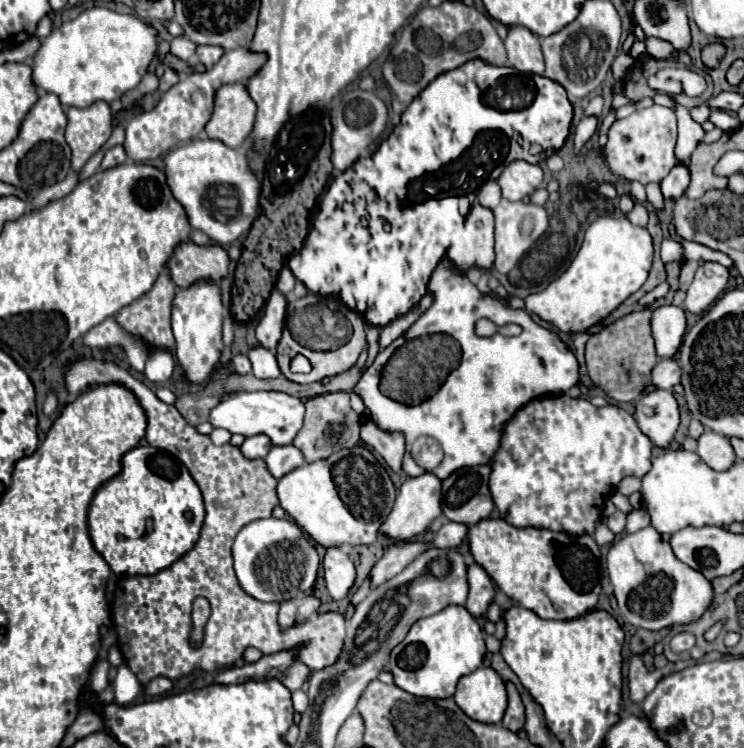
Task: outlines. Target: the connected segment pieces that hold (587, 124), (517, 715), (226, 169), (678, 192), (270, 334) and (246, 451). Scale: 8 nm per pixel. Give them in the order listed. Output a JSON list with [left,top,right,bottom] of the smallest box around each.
[[574,116,598,150],[502,682,524,732],[164,138,260,246],[660,164,690,200],[256,288,288,346],[240,434,272,460]]

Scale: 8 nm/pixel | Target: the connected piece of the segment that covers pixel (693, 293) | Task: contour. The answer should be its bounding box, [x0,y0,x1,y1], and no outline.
[684,262,728,314]

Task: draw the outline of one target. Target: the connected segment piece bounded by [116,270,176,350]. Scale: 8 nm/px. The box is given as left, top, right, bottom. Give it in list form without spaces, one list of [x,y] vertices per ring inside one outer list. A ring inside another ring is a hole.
[[[162,272],[156,280],[156,284],[152,286],[150,292],[146,292],[142,298],[138,298],[136,302],[128,304],[126,308],[122,308],[116,314],[116,320],[120,322],[120,326],[124,326],[130,334],[140,336],[148,346],[152,348],[168,348],[172,350],[172,328],[170,328],[170,312],[172,312],[172,300],[176,294],[176,284],[170,278],[170,272]]]

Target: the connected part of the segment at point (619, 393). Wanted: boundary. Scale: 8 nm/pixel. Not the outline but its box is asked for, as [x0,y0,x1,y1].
[586,310,656,402]

